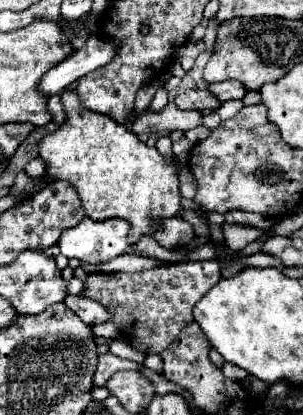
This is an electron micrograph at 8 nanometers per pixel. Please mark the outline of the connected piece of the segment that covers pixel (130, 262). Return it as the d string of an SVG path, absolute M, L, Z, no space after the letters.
M121 254L115 256L113 260L107 260L107 264L93 264L93 266L85 266L83 268L87 272L143 272L143 270L151 270L157 266L167 266L169 262L151 258L151 256L137 256L137 254Z

